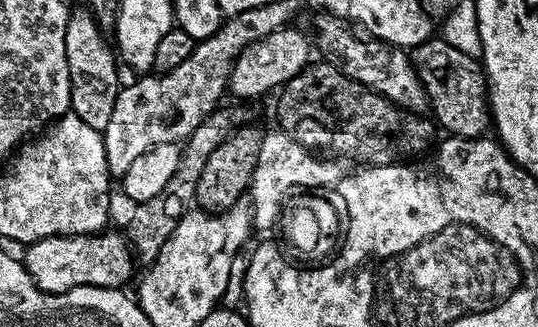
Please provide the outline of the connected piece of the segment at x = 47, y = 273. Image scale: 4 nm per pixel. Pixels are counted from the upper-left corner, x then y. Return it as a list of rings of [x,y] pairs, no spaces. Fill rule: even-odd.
[[[111,229],[101,233],[49,235],[29,244],[24,262],[26,272],[41,291],[55,295],[74,287],[121,288],[134,271],[134,259],[126,243]]]

